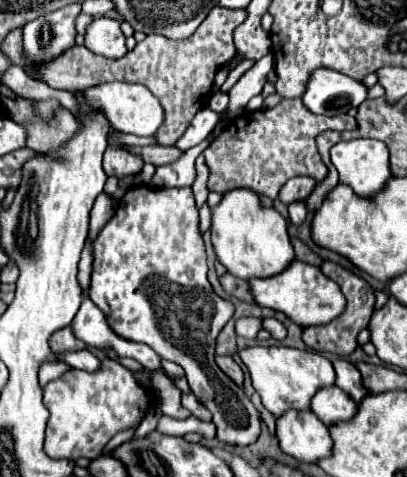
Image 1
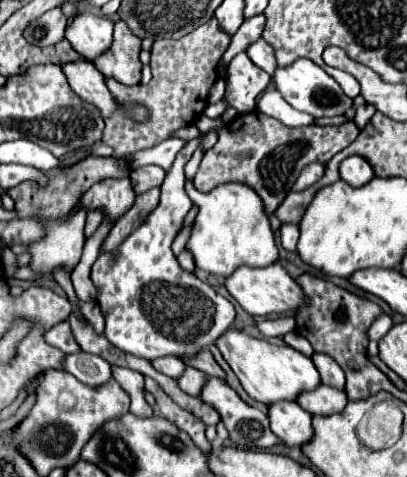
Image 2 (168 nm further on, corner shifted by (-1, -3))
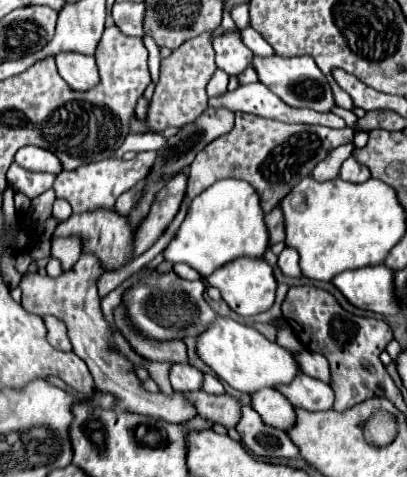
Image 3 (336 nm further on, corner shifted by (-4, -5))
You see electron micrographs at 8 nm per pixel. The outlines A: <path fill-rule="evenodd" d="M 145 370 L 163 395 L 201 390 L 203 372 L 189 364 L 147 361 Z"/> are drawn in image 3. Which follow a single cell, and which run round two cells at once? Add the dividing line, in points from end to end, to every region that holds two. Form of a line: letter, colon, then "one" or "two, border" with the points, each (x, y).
A: two, border (170, 364), (168, 379), (175, 391)

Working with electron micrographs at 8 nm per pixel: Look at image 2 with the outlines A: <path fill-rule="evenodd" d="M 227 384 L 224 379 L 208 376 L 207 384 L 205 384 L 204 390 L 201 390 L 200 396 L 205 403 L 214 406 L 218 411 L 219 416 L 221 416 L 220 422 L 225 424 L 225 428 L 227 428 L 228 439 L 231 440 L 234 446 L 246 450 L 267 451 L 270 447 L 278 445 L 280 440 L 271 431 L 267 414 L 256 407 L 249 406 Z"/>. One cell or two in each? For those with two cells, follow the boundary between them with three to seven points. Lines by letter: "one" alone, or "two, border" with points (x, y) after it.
A: one

